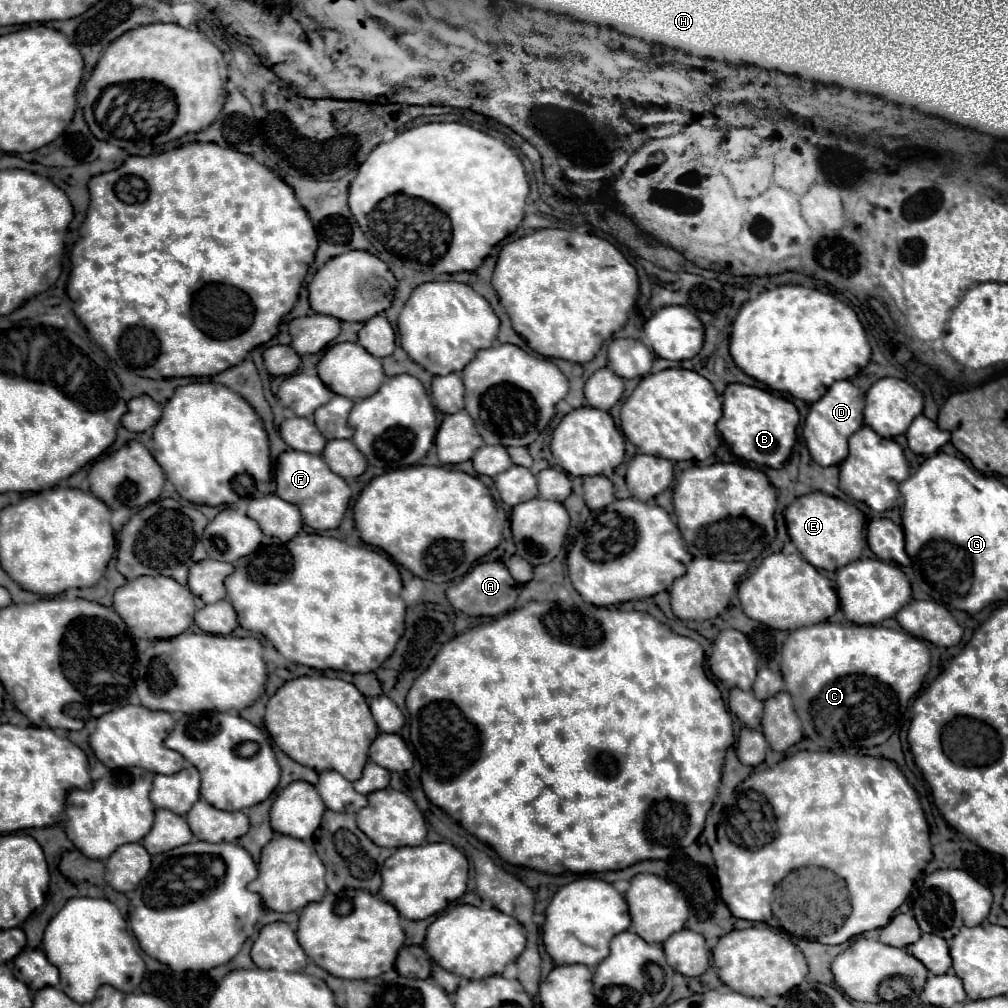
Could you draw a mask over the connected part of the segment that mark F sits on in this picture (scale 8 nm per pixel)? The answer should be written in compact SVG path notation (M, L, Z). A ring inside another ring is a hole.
M284 451L276 463L276 495L300 509L306 525L316 531L336 529L346 513L350 501L350 487L342 477L336 477L322 459L322 455L310 455L300 451Z

